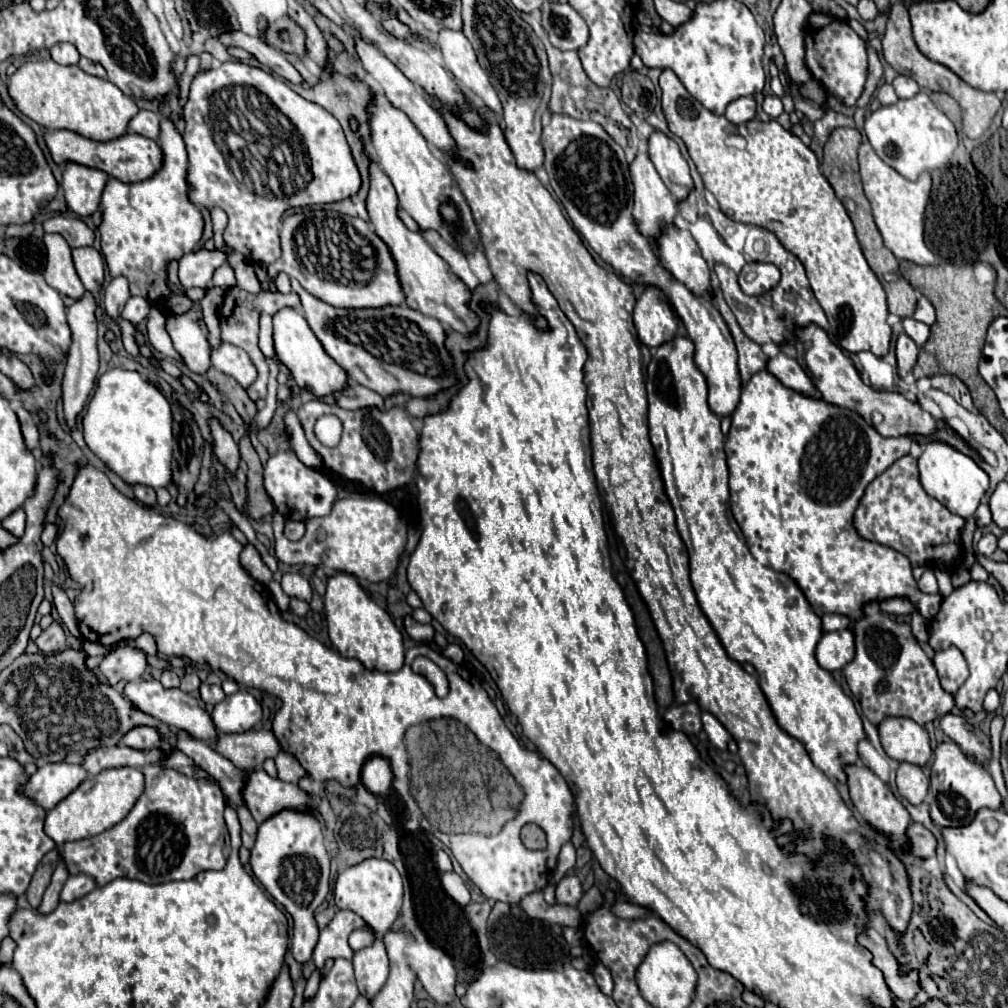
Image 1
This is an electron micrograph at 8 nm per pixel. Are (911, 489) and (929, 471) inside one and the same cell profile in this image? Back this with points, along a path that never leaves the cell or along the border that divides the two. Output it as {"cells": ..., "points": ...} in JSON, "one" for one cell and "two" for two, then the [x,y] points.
{"cells":"two","points":[[918,459],[919,480],[924,491],[930,497],[934,497],[934,499],[942,503],[946,509],[966,520]]}

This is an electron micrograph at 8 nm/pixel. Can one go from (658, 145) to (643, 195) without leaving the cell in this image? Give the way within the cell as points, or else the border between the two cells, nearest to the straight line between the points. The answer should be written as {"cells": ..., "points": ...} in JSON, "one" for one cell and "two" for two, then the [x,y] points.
{"cells":"two","points":[[647,152],[664,185],[668,187],[672,195],[679,202]]}

